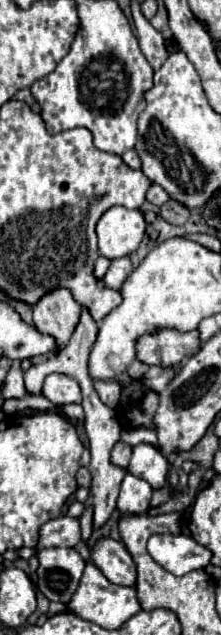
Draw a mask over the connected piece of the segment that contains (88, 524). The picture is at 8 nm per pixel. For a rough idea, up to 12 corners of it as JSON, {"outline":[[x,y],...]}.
{"outline":[[93,506],[85,508],[81,536],[87,540],[93,532]]}

